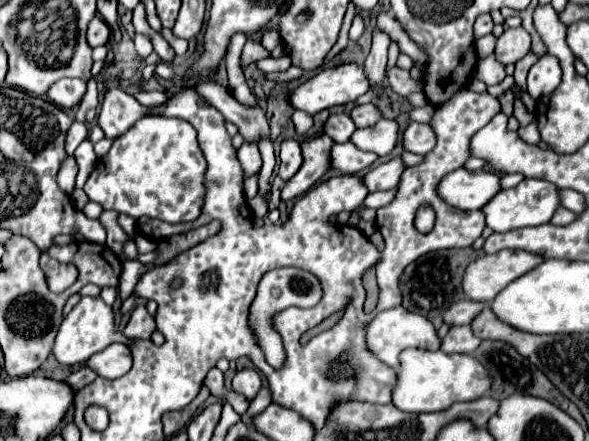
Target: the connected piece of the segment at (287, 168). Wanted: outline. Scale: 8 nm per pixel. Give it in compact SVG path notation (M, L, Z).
M287 139L281 143L281 165L279 165L279 177L283 181L289 181L301 167L301 147L299 147L299 141L293 141L293 139Z

